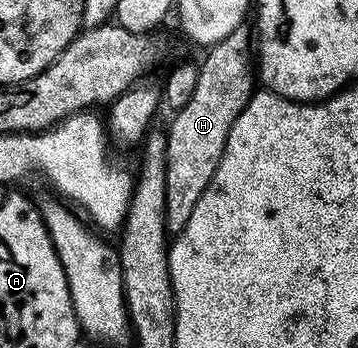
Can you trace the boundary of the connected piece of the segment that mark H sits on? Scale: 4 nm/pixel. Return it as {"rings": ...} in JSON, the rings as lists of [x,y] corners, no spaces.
{"rings":[[[241,24],[233,35],[225,35],[206,50],[203,62],[197,65],[197,87],[185,107],[174,110],[171,126],[166,126],[165,215],[168,234],[177,235],[189,223],[197,199],[209,187],[223,158],[229,131],[257,89],[257,61],[253,56],[253,33]]]}

